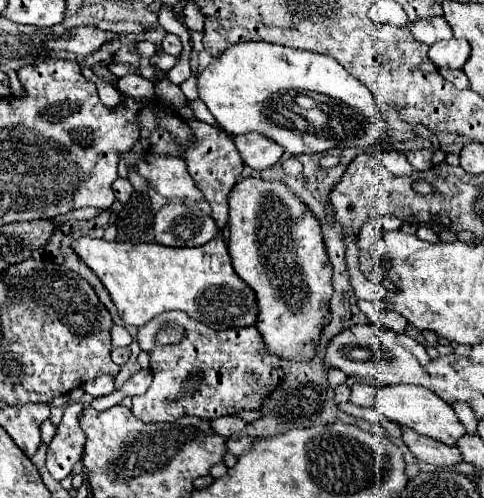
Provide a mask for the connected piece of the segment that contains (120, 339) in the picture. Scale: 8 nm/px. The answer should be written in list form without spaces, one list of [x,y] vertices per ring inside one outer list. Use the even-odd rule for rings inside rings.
[[[114,326],[112,328],[112,346],[130,346],[132,344],[132,336],[128,334],[128,330],[124,326]]]

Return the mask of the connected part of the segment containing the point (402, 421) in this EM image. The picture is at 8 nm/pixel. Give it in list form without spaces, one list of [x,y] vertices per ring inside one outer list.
[[[396,384],[396,386],[382,386],[376,394],[376,410],[386,416],[390,422],[396,422],[400,426],[408,426],[416,430],[422,436],[434,438],[438,442],[444,442],[448,446],[456,446],[456,440],[466,434],[464,426],[456,418],[452,406],[444,402],[438,394],[434,394],[428,388],[422,386],[408,386],[408,384]]]

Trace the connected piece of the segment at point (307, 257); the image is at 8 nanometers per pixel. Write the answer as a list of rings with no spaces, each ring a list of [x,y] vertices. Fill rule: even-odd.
[[[242,178],[230,192],[230,228],[228,252],[236,274],[252,286],[258,302],[256,328],[268,348],[282,360],[308,362],[316,354],[324,326],[332,320],[328,302],[332,298],[332,264],[328,262],[320,222],[308,206],[284,184],[266,182],[260,178]]]

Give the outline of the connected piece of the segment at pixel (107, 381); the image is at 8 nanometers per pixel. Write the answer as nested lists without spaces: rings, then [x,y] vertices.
[[[98,376],[98,378],[94,378],[92,382],[86,382],[84,386],[82,386],[90,396],[94,396],[94,398],[100,398],[100,396],[108,396],[108,394],[112,394],[116,388],[114,388],[114,378],[110,378],[110,376]]]

